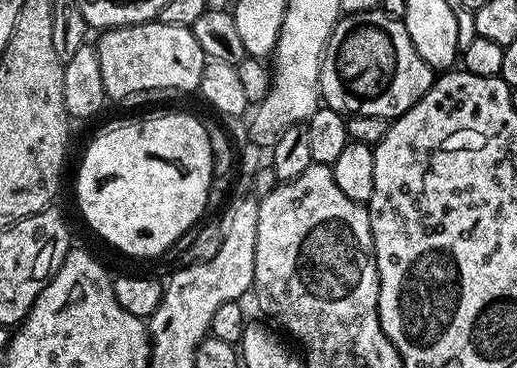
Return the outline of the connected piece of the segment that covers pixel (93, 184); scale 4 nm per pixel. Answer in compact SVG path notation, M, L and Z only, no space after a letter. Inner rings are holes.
M157 114L154 118L141 118L138 122L125 122L122 126L113 126L105 130L85 150L81 158L81 167L77 170L77 206L85 217L85 222L106 242L133 258L153 258L164 252L168 246L173 246L189 229L202 221L201 214L206 213L205 205L213 179L213 157L211 156L211 140L207 140L205 122L197 119L193 114Z

